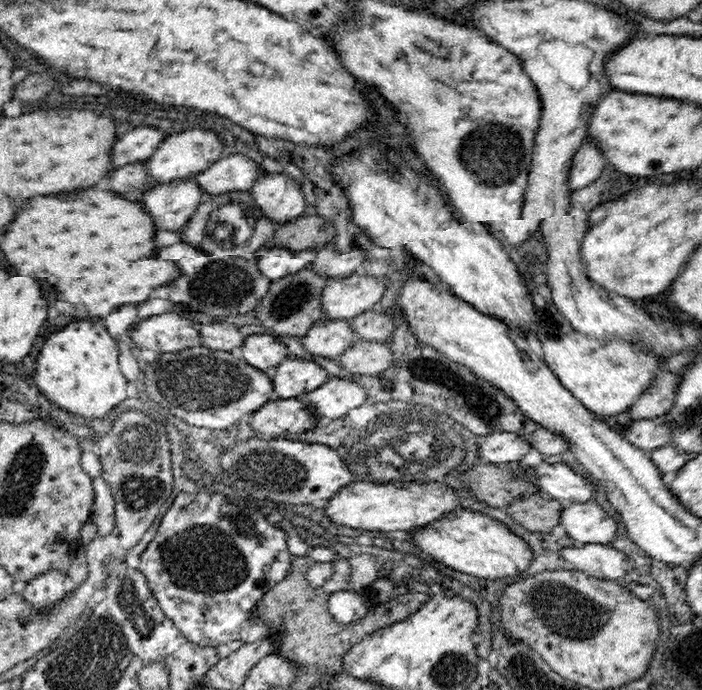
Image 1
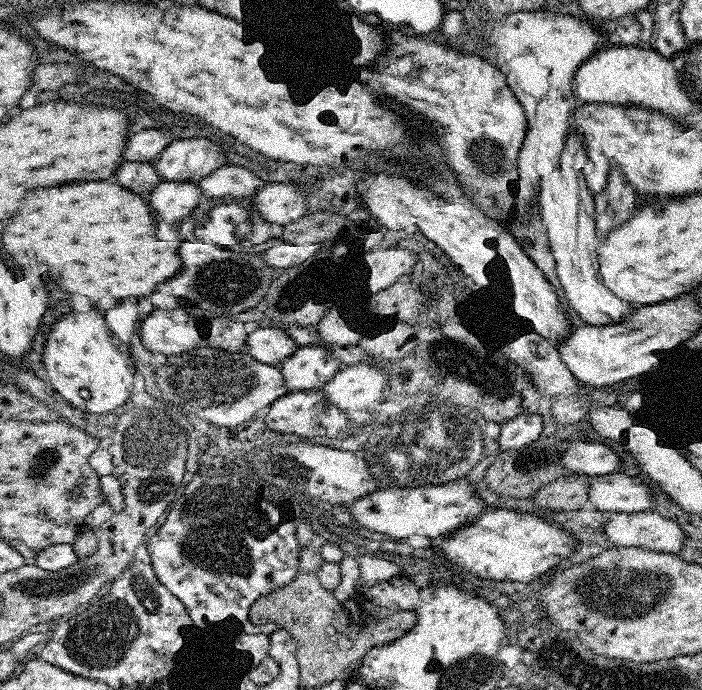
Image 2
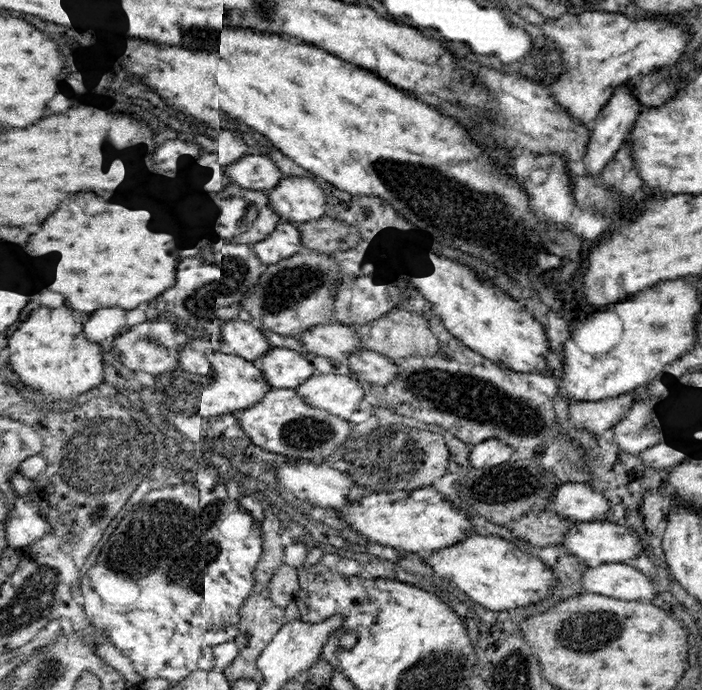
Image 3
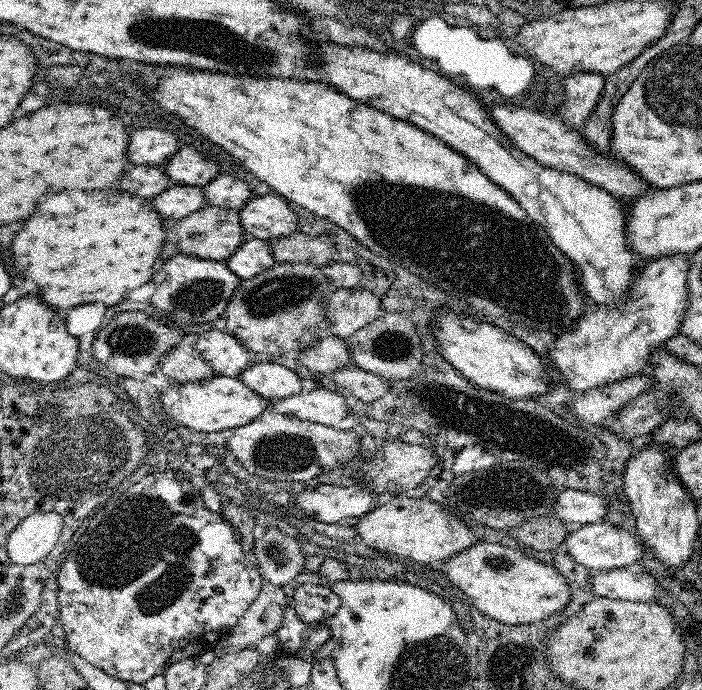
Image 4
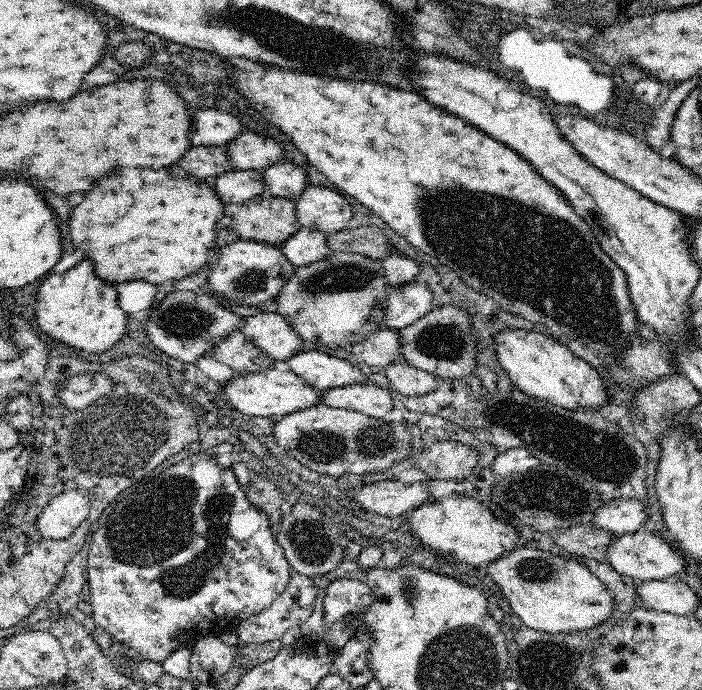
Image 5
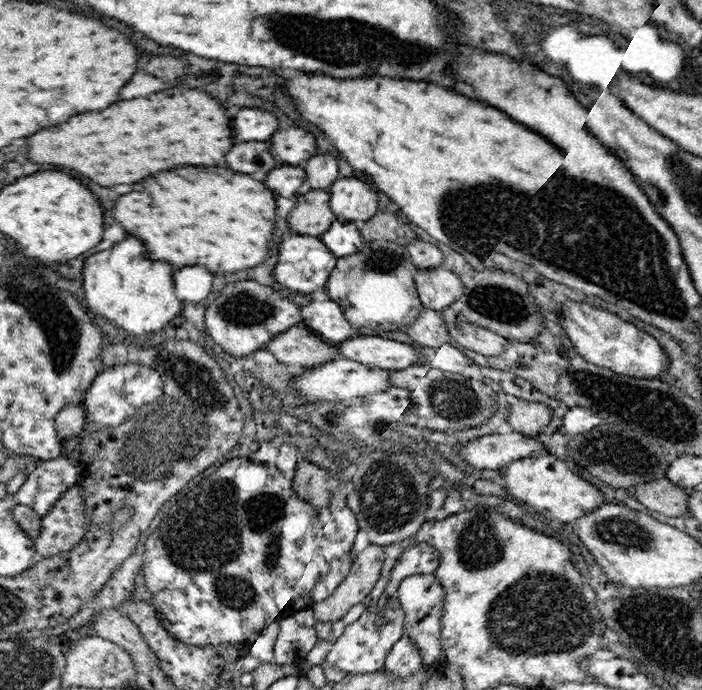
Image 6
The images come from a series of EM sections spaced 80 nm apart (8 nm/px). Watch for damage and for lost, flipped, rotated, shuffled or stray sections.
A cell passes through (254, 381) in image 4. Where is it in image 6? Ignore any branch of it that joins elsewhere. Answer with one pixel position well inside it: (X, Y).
(377, 351)

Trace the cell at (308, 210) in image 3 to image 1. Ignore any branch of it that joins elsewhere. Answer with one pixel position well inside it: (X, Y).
(277, 198)

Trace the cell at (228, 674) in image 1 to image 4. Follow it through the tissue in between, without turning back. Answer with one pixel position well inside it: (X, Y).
(186, 678)

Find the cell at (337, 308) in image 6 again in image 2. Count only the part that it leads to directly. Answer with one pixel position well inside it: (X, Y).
(268, 345)

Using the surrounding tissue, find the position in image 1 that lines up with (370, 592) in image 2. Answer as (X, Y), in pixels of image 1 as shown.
(369, 583)

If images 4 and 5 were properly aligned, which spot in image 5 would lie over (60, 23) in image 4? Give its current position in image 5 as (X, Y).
(121, 0)

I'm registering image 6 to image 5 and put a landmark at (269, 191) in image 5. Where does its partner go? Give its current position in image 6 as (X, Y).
(303, 186)

